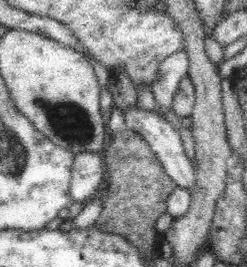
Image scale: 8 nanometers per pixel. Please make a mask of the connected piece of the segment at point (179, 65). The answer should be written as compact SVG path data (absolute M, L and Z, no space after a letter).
M182 50L172 55L168 55L156 73L156 81L152 85L152 91L155 98L155 111L166 117L172 107L174 93L178 89L180 79L188 75L189 59L188 54Z

